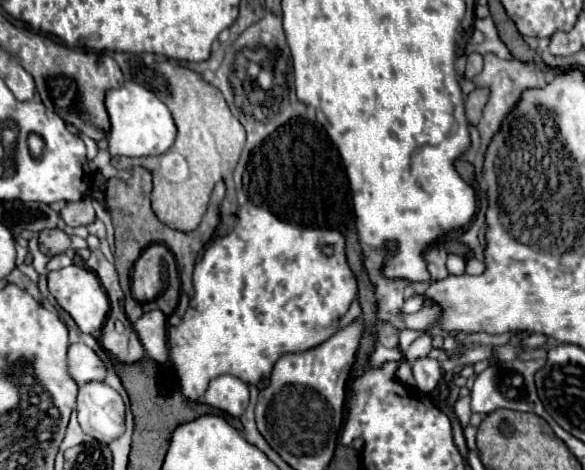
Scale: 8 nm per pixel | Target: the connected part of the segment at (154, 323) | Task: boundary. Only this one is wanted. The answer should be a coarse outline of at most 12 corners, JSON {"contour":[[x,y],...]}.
{"contour":[[160,309],[144,313],[136,323],[150,359],[168,359],[166,315]]}

